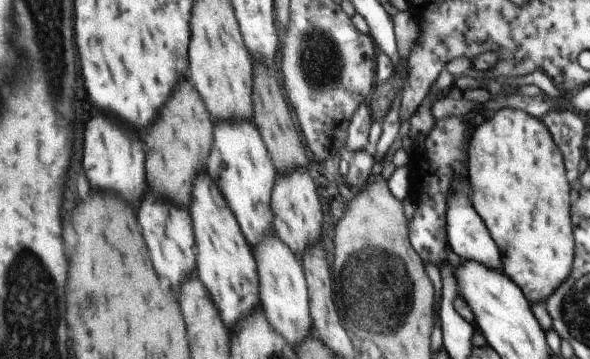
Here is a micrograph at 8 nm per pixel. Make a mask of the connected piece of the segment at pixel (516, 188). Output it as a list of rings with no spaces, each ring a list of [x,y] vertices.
[[[499,109],[475,129],[475,141],[467,147],[471,169],[471,197],[483,213],[487,229],[501,251],[501,269],[523,285],[531,303],[543,303],[571,273],[573,229],[569,223],[569,185],[565,169],[549,129],[523,111]]]

